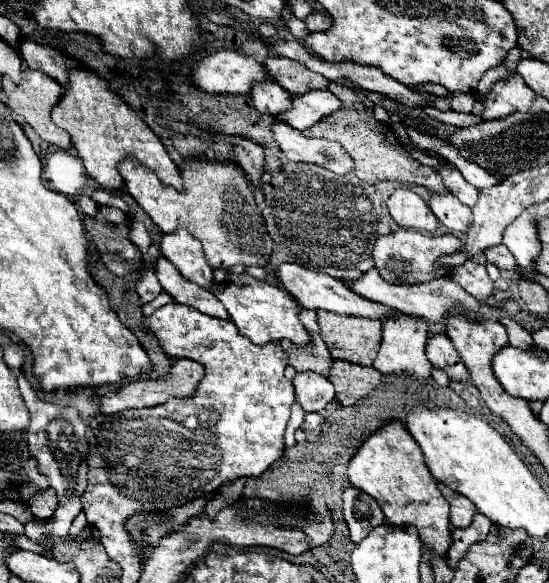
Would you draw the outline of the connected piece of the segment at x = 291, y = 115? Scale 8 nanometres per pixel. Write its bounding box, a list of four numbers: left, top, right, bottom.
[276,89,342,131]

